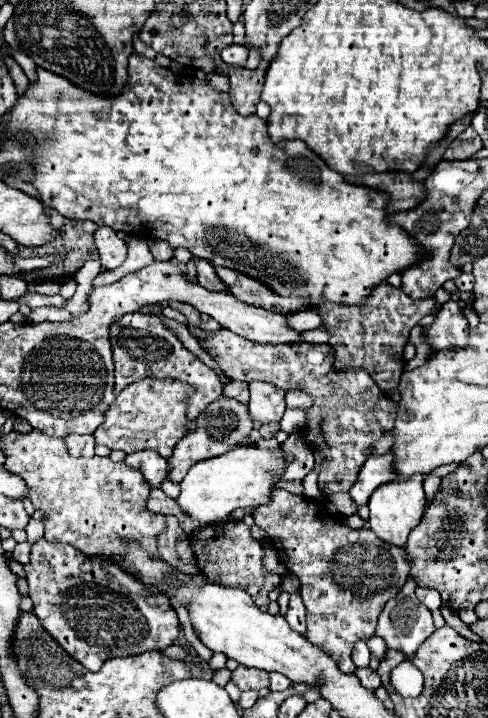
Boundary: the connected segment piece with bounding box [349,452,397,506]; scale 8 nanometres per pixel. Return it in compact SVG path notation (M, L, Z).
M391 452L383 456L369 456L349 494L357 506L365 506L375 488L395 478L395 472L391 472Z

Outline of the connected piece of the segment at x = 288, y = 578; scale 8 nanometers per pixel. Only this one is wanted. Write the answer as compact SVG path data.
M289 573L283 577L283 581L280 584L281 591L286 591L287 593L291 594L294 592L299 592L300 590L300 582L298 578Z

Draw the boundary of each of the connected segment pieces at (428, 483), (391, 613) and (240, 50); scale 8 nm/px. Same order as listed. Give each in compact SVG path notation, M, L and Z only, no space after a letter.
M428 475L425 481L423 482L425 497L428 501L425 510L428 508L429 503L434 499L435 494L438 492L440 485L441 478L433 475Z
M409 576L405 586L399 590L399 594L385 604L385 608L379 616L379 624L377 624L377 634L387 642L387 646L403 652L407 656L411 656L435 632L431 612L415 598L415 586L417 586L415 580L411 580L411 576Z
M231 44L231 46L223 48L223 52L221 52L223 62L229 64L229 66L233 66L233 68L235 66L245 66L247 56L249 56L249 50L245 46L239 46L239 44Z

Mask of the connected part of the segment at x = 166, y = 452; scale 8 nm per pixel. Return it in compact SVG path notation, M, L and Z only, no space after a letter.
M137 380L127 386L111 404L105 414L105 422L95 430L95 442L111 450L123 450L127 454L135 450L157 450L163 458L171 458L179 438L187 434L187 398L191 388L177 380Z

